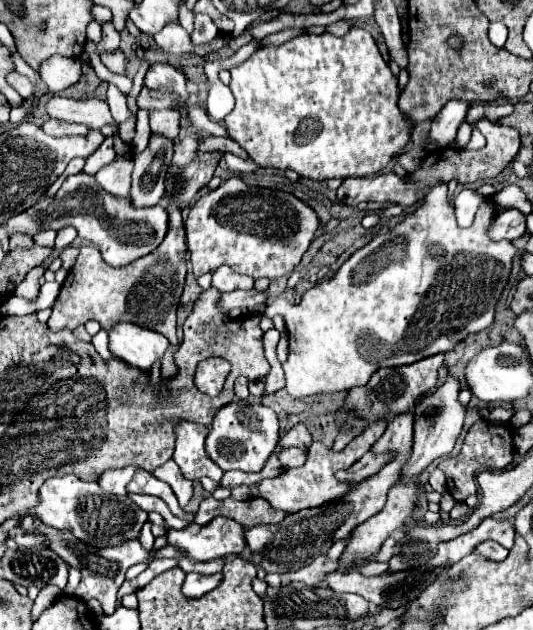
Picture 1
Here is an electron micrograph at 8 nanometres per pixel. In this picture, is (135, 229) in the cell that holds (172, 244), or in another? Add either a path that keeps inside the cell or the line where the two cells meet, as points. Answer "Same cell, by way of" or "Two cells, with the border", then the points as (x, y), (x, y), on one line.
Two cells, with the border (122, 267), (159, 248), (168, 229), (168, 211), (165, 209), (165, 206)

